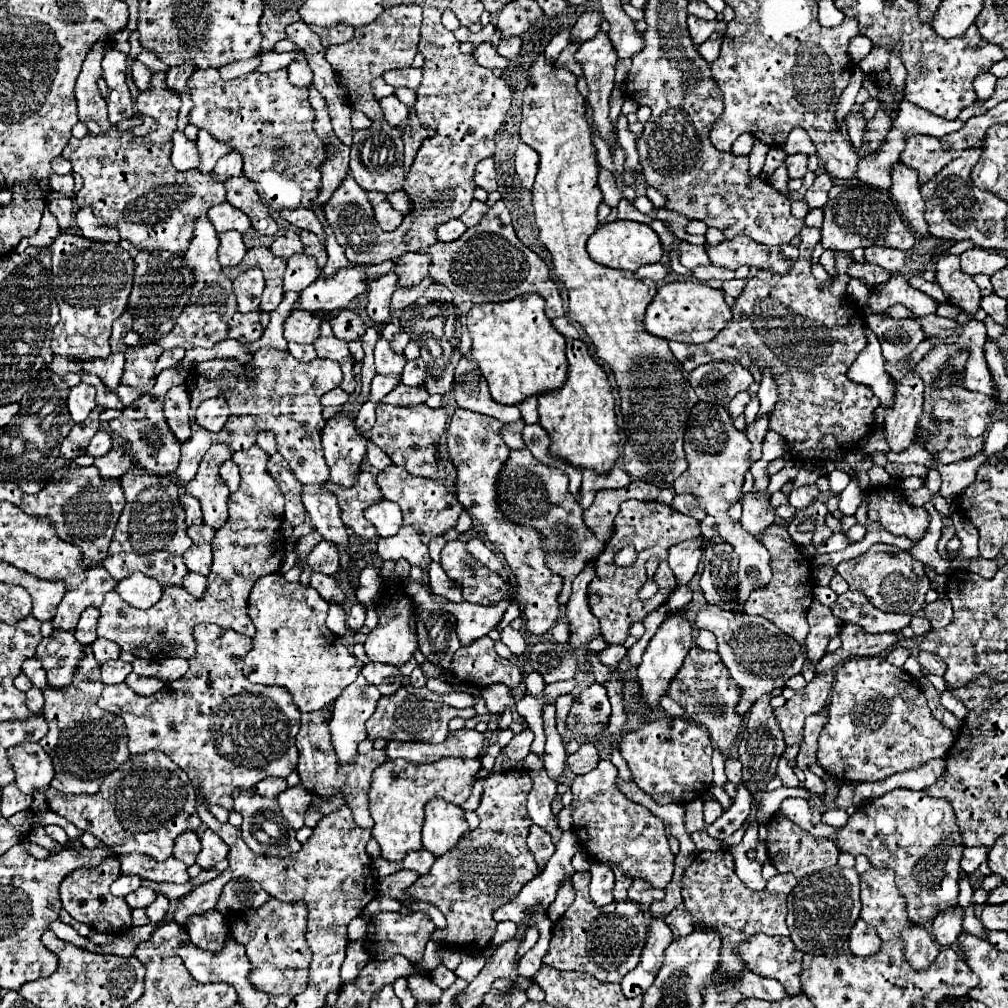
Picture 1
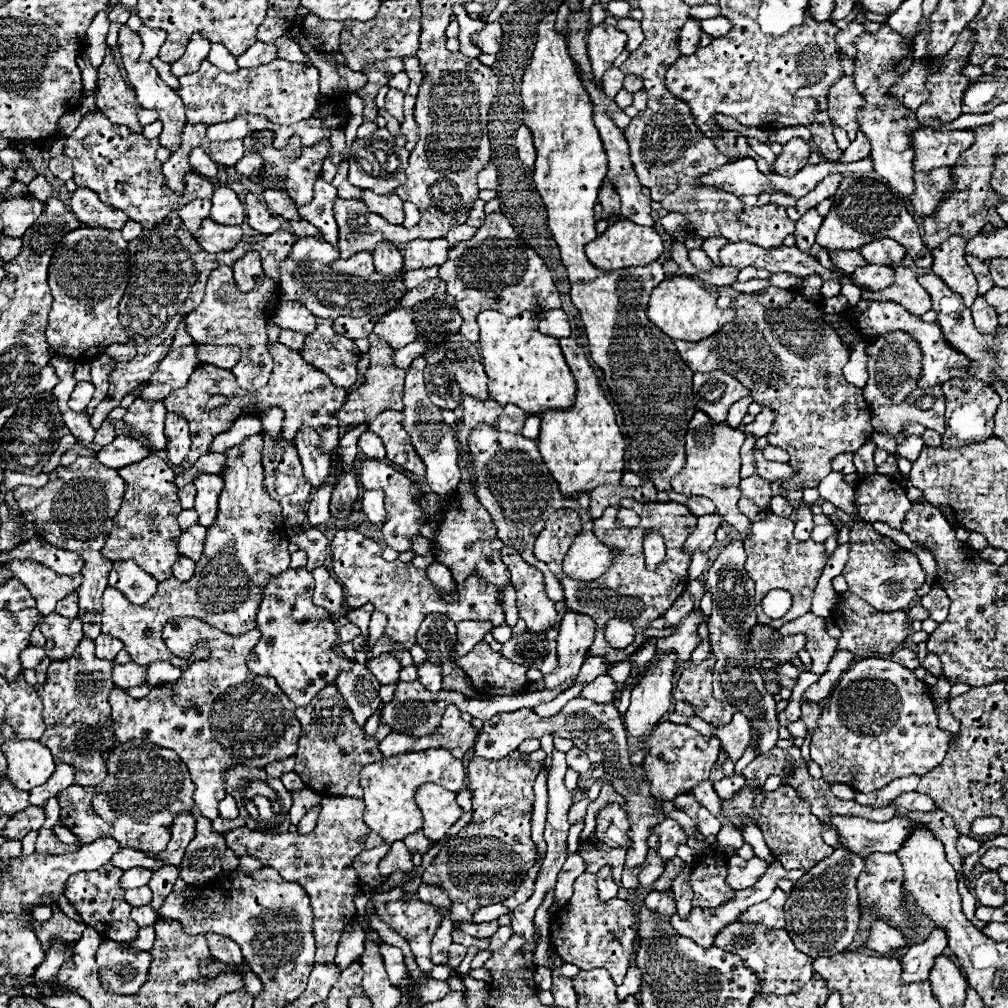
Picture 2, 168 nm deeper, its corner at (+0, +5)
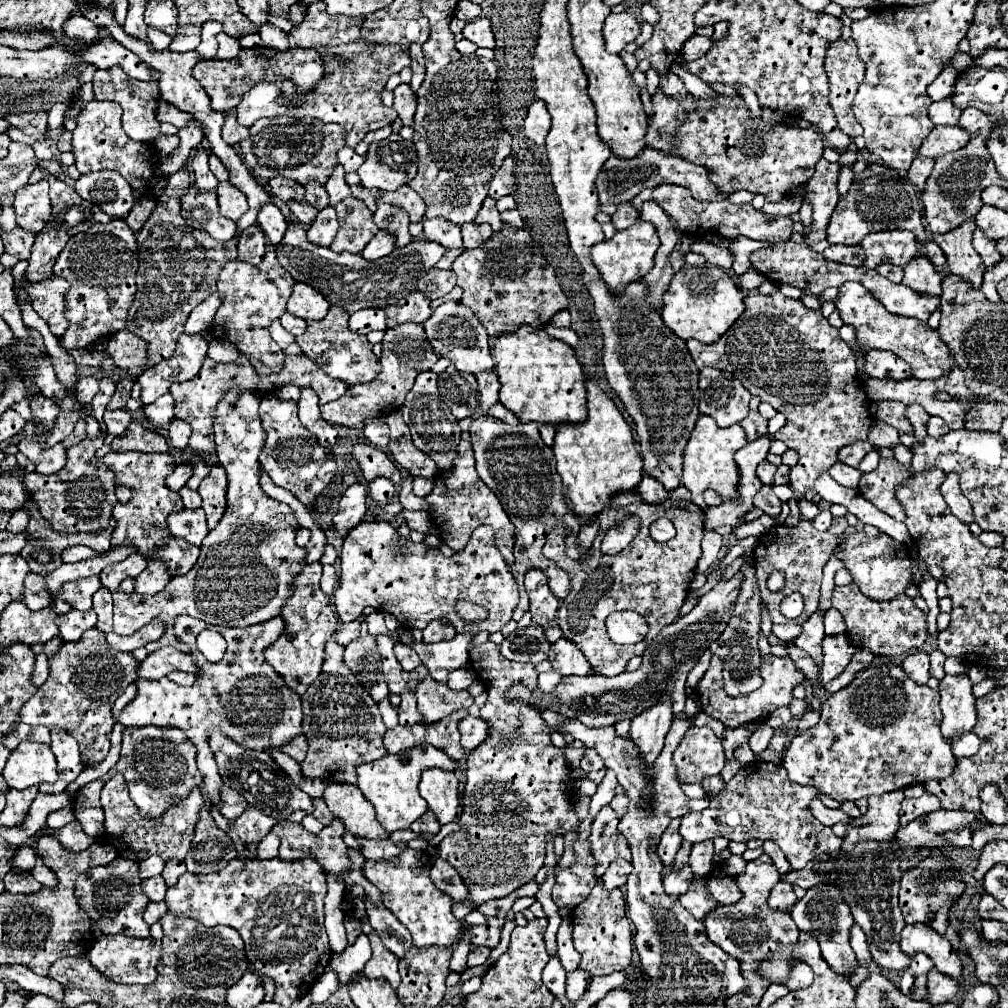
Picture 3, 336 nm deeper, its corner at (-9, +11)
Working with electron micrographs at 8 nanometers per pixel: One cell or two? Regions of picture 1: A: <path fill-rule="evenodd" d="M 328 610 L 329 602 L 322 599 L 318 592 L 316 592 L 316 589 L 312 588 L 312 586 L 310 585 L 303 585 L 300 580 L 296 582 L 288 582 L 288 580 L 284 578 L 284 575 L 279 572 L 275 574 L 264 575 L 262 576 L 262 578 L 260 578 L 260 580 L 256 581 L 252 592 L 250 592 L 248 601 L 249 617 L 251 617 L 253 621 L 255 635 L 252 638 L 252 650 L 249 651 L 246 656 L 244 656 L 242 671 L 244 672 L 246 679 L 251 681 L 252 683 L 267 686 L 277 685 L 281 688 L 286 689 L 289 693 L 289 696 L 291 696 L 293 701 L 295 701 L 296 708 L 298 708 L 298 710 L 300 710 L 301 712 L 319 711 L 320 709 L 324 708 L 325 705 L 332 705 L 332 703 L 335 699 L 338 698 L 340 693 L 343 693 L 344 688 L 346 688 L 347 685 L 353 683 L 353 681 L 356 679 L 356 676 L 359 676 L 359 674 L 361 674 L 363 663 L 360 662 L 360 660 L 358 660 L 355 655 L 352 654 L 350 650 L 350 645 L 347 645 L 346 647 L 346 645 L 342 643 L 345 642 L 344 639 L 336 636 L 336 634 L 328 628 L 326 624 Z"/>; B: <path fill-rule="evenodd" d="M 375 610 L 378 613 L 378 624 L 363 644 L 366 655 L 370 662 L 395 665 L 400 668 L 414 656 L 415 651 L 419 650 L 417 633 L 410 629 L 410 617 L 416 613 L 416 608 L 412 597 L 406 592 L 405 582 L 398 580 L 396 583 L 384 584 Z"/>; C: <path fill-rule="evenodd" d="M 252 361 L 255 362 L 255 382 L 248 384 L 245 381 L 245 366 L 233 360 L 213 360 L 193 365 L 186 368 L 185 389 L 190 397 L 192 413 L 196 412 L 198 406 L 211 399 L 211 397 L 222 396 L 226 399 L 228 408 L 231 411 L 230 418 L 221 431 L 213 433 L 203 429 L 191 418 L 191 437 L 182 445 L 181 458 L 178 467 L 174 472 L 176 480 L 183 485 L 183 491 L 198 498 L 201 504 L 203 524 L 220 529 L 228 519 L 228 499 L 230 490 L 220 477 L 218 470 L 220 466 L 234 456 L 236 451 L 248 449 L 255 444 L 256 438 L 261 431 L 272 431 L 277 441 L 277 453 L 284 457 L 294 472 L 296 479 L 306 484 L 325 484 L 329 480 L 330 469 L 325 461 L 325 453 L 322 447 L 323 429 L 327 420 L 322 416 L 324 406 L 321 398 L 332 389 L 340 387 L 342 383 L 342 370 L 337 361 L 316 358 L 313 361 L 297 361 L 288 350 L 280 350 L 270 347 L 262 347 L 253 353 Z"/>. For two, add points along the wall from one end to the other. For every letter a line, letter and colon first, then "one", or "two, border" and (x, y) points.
A: one
B: one
C: two, border (234, 452), (225, 443), (213, 443), (201, 457), (195, 475), (183, 485)

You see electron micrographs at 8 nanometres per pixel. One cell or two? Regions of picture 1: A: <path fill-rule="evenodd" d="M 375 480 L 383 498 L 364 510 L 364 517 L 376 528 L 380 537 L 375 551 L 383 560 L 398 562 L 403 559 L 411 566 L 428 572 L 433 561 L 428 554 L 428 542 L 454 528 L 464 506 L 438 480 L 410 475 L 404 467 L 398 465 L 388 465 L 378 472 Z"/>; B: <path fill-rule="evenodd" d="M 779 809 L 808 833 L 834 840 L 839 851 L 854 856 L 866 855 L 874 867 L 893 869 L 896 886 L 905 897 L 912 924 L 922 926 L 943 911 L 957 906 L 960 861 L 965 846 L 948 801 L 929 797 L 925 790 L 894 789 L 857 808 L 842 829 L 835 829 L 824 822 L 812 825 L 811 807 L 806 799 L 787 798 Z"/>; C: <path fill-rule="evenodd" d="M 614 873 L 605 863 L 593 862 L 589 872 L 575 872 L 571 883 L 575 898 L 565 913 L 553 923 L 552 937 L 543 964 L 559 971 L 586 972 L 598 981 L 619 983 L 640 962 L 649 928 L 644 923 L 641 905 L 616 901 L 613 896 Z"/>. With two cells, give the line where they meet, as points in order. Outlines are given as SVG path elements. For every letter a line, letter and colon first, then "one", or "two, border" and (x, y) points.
A: two, border (383, 498), (385, 497), (398, 505), (402, 519), (395, 533), (380, 538)
B: one
C: two, border (589, 871), (588, 892), (591, 900), (597, 906), (603, 906), (615, 900)

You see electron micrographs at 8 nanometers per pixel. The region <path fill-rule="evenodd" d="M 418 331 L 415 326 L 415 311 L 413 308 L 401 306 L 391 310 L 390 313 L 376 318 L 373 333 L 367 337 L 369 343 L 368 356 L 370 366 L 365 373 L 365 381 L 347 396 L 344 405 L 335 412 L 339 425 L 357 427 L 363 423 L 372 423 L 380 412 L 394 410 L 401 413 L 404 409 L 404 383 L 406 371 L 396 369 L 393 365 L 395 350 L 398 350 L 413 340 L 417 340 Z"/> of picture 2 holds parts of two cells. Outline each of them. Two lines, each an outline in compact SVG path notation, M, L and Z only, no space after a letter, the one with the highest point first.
M396 307L390 313L376 318L373 333L387 343L392 351L411 344L418 337L415 311L413 308Z
M376 333L369 334L367 339L370 366L366 370L363 385L347 396L342 408L335 412L339 425L357 427L363 423L372 423L372 420L375 420L376 415L380 414L380 412L394 410L401 413L404 409L403 396L406 371L394 367L393 356L395 351L392 351L390 346L384 343L383 340L380 340Z

